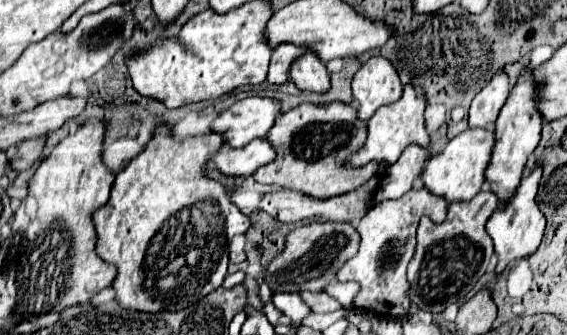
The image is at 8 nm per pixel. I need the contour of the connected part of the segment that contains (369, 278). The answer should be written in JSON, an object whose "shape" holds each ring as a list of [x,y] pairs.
{"shape":[[[426,187],[412,189],[402,199],[386,199],[386,203],[374,205],[362,221],[358,223],[358,233],[362,237],[360,249],[354,259],[350,259],[340,271],[338,281],[356,281],[360,283],[360,293],[354,299],[354,305],[364,311],[374,311],[376,315],[392,315],[404,317],[410,307],[410,299],[406,299],[408,279],[406,269],[410,259],[414,257],[416,247],[416,229],[422,215],[428,215],[434,223],[442,223],[446,219],[448,203],[446,199],[438,199],[438,195],[430,195]]]}

